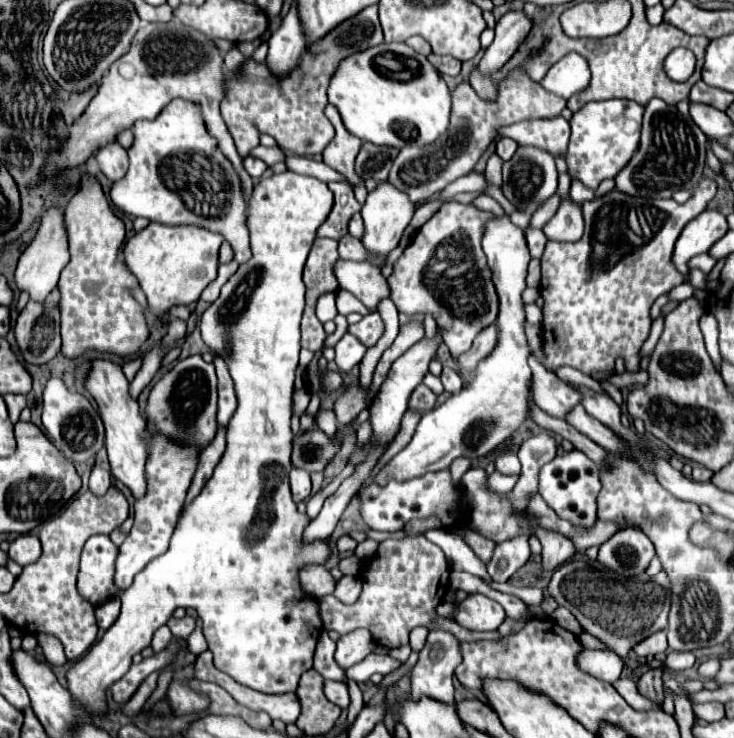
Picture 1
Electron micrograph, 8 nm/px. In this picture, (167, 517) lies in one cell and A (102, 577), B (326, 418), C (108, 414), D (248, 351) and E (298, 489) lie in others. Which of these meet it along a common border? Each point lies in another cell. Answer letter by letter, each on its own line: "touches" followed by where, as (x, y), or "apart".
A: touches (114, 571)
B: apart
C: touches (145, 461)
D: touches (158, 555)
E: apart

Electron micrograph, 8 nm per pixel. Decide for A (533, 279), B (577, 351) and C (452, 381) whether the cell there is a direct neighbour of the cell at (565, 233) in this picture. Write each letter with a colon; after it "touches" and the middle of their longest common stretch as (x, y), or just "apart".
A: apart
B: touches (582, 233)
C: apart

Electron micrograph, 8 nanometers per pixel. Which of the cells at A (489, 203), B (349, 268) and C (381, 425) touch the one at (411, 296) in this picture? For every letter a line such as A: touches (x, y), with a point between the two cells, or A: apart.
A: touches (483, 210)
B: touches (389, 287)
C: touches (442, 331)

